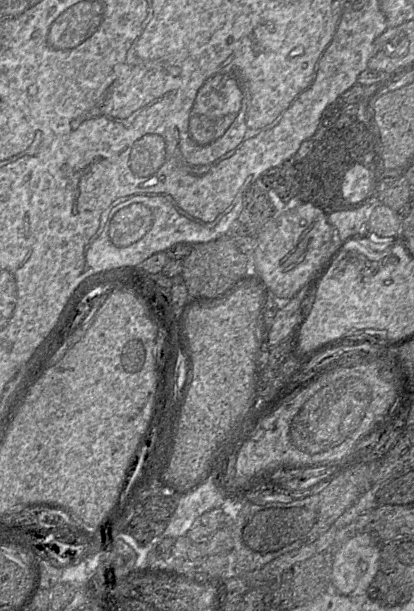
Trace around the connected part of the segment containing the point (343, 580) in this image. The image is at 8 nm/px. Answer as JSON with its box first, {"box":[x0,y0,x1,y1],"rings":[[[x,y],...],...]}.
{"box":[332,533,381,595],"rings":[[[368,533],[357,534],[341,545],[333,554],[332,583],[335,588],[344,595],[365,594],[380,570],[380,550],[381,544]]]}

